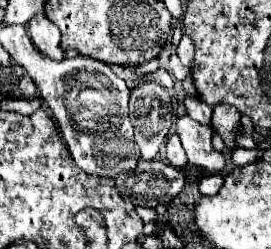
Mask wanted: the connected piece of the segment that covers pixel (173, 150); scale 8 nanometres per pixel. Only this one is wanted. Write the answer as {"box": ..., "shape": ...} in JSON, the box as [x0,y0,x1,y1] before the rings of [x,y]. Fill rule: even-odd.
{"box":[167,134,187,170],"shape":[[[173,134],[169,140],[167,140],[167,160],[171,166],[175,166],[177,170],[185,170],[187,168],[187,156],[183,152],[183,146],[179,142],[179,136]]]}

